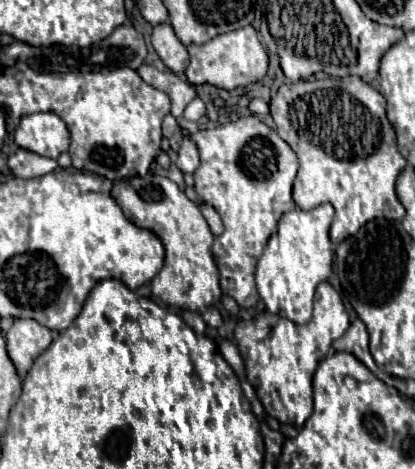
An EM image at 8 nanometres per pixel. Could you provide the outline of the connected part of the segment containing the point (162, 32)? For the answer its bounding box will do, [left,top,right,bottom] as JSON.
[152,22,188,72]

